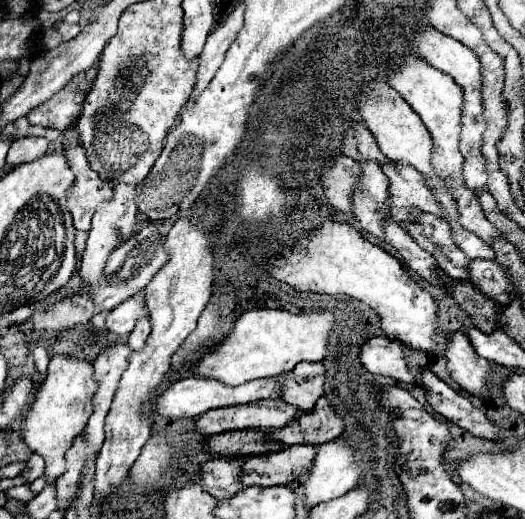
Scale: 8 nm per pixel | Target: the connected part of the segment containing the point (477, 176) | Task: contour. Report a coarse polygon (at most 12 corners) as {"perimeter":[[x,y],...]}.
{"perimeter":[[422,26],[412,48],[464,88],[460,152],[470,190],[488,190],[480,58]]}

